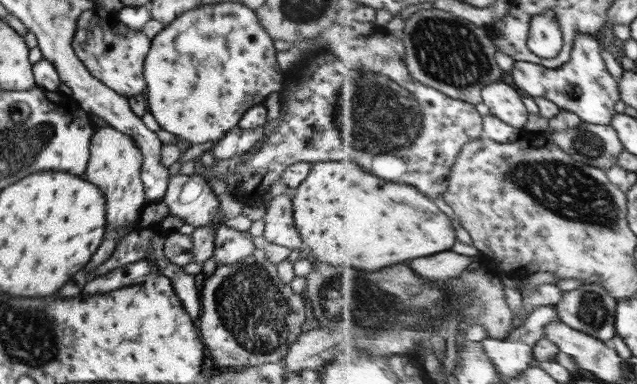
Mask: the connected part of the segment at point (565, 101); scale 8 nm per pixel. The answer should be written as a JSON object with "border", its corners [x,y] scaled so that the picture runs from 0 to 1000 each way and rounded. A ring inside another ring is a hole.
{"border":[[[907,89],[898,109],[898,146],[879,177],[860,177],[840,161],[813,156],[802,185],[812,229],[834,253],[854,253],[871,266],[881,284],[896,286],[915,318],[936,326],[958,326],[969,299],[967,266],[973,258],[973,234],[951,182],[942,138],[942,112],[926,89]]]}

